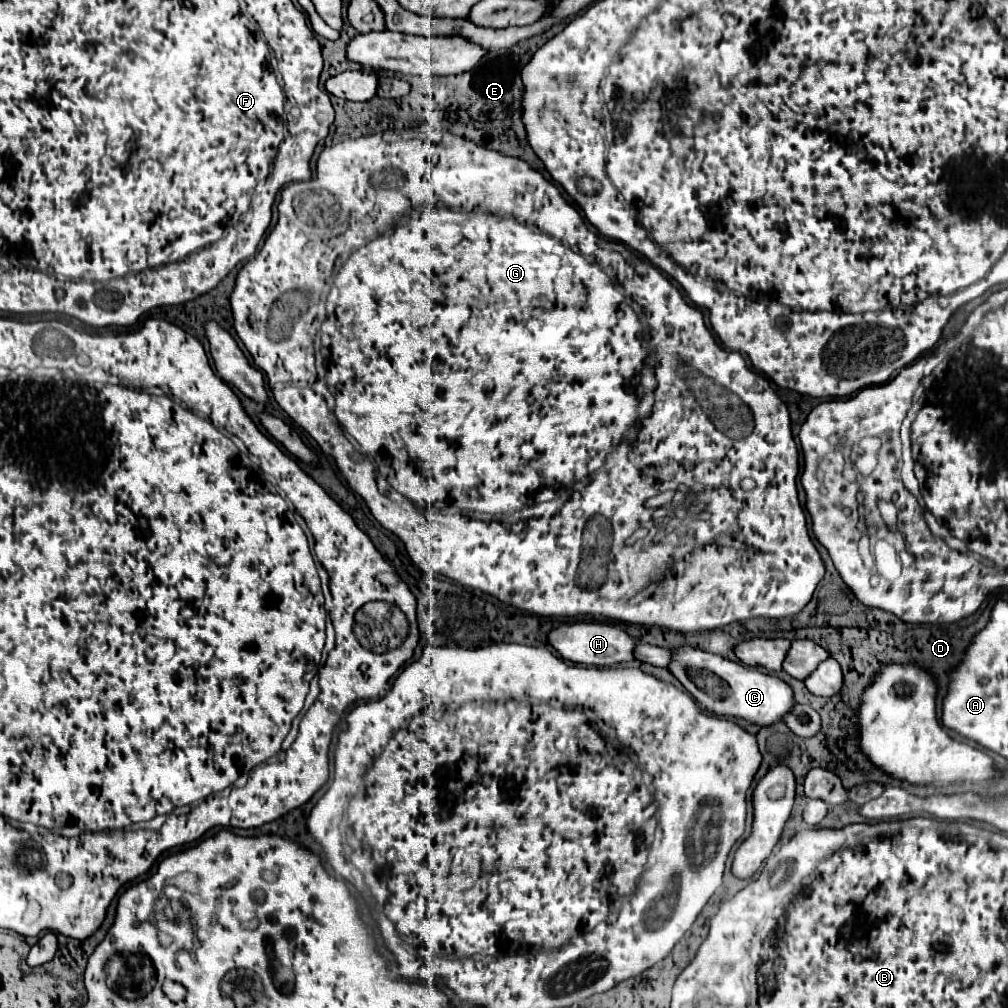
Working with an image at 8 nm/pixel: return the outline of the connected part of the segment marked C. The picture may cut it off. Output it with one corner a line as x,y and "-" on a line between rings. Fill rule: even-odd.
682,646
672,650
672,660
666,666
676,680
698,700
700,708
718,716
744,718
758,726
770,726
794,706
792,688
776,676
768,676
760,670
740,666
728,658
710,654
700,648

